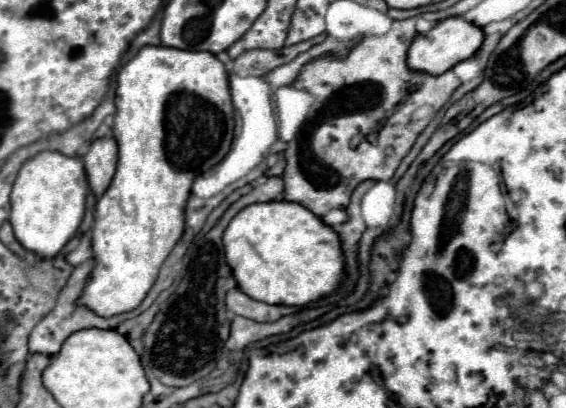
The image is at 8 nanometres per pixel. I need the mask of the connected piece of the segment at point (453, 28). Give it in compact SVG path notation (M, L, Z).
M446 17L434 29L430 29L426 35L418 35L414 39L414 43L410 45L410 53L408 53L410 69L422 69L430 75L440 75L440 73L452 69L456 63L472 57L480 49L482 41L484 41L482 27L470 23L462 17Z

